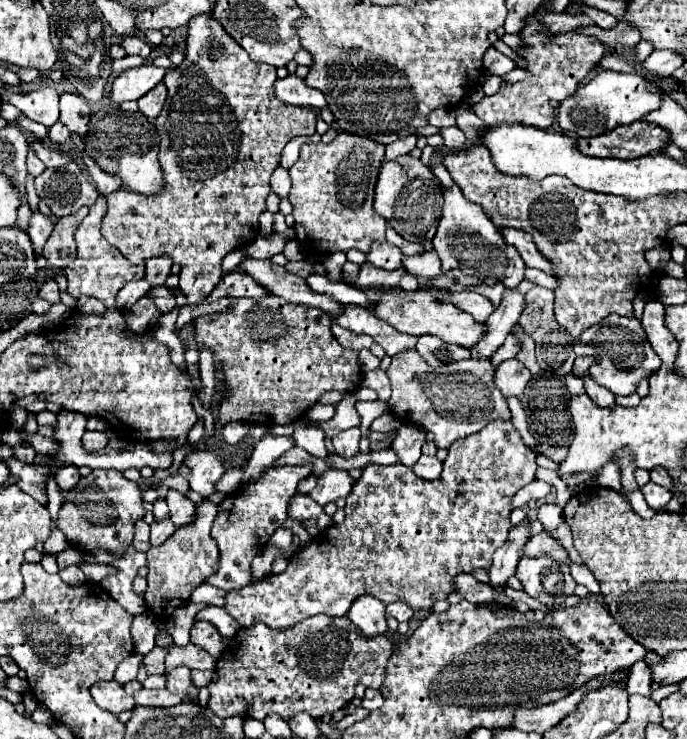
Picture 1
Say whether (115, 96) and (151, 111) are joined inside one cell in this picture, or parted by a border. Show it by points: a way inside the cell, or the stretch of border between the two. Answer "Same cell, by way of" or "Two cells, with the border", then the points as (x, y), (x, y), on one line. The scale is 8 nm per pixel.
Two cells, with the border (137, 101), (140, 98), (143, 98), (148, 92), (150, 92), (150, 90), (152, 90), (154, 86), (157, 86), (160, 82), (163, 81)

